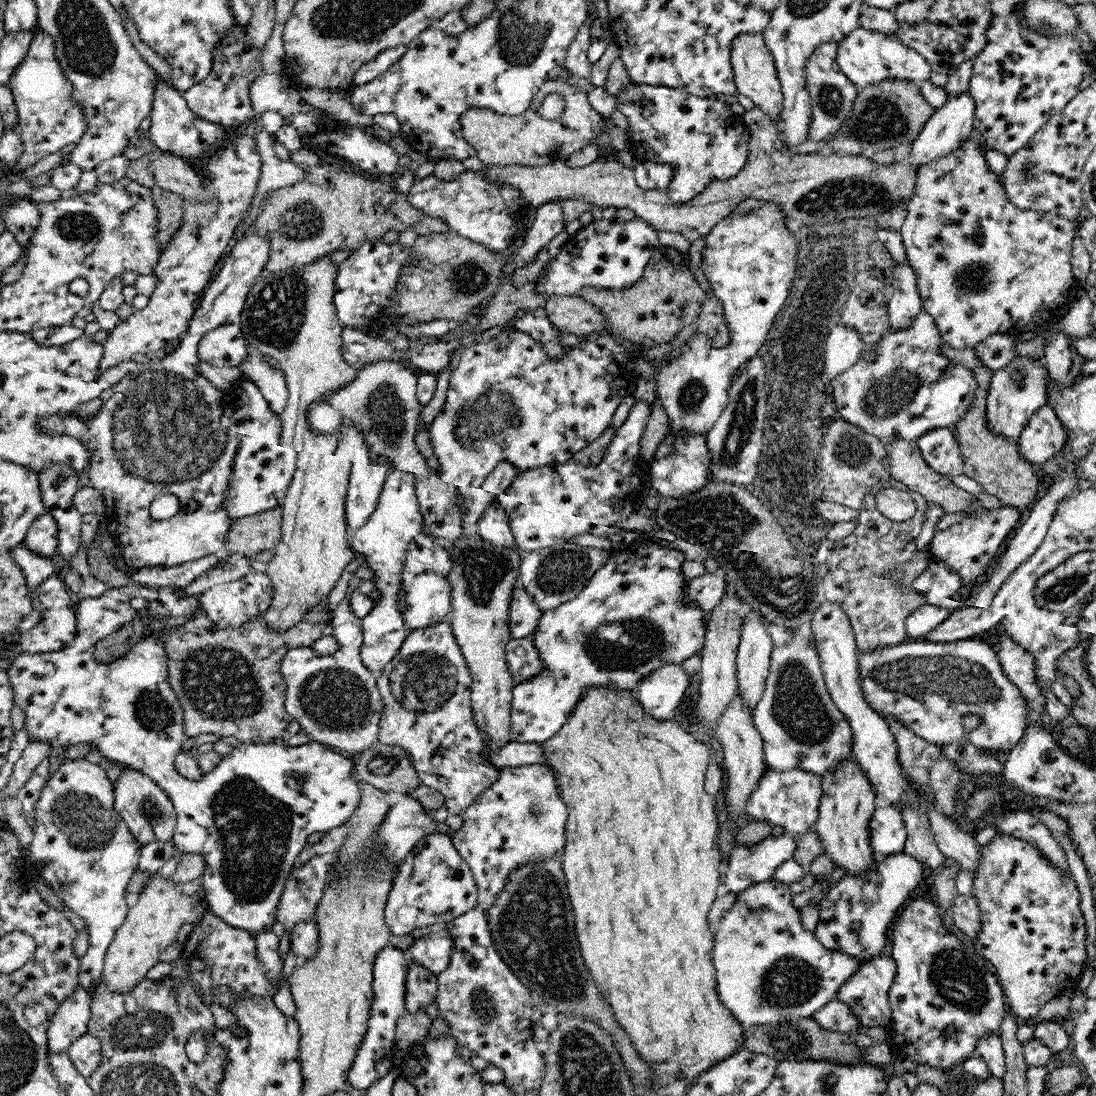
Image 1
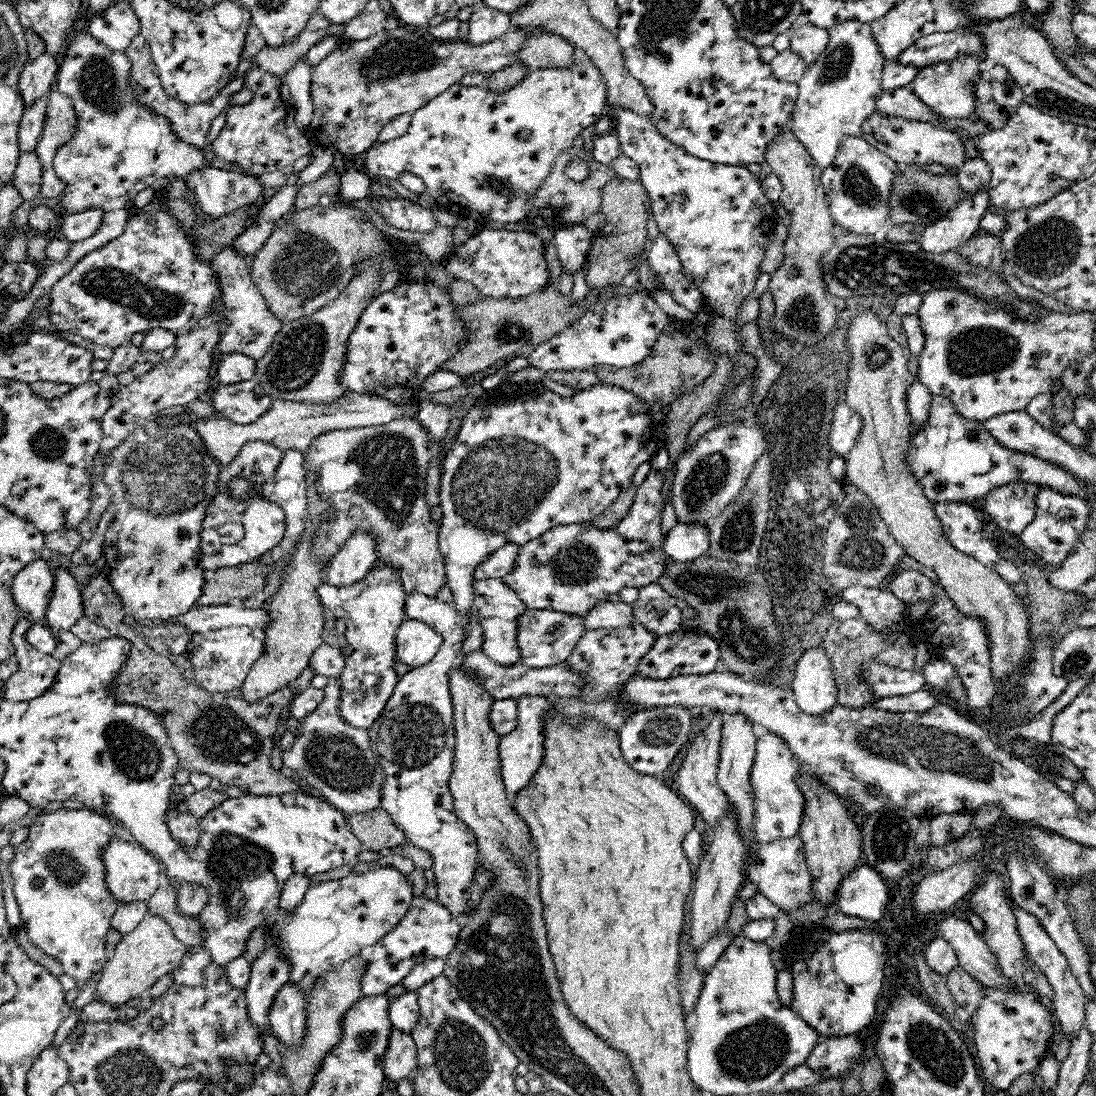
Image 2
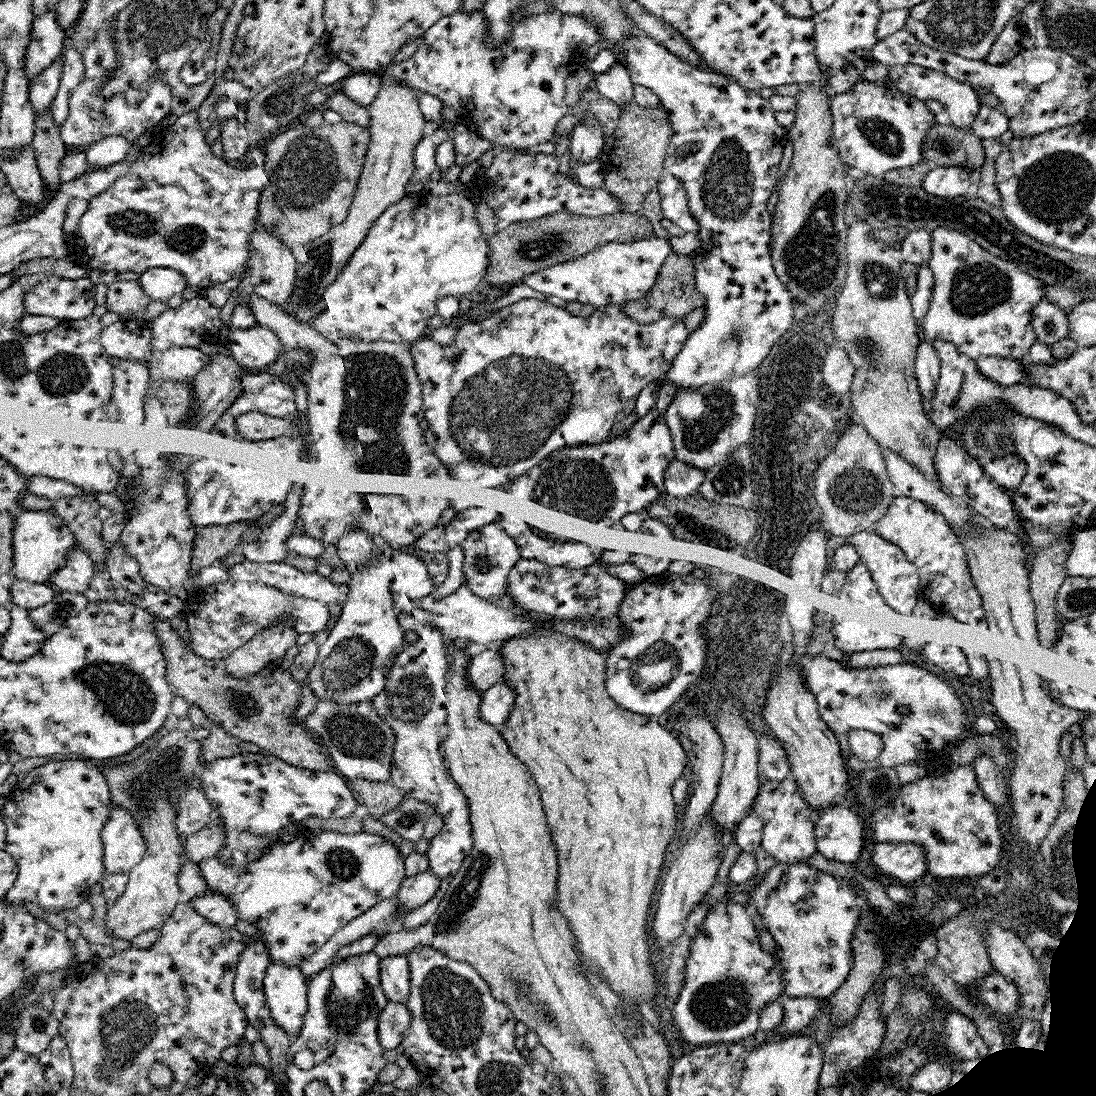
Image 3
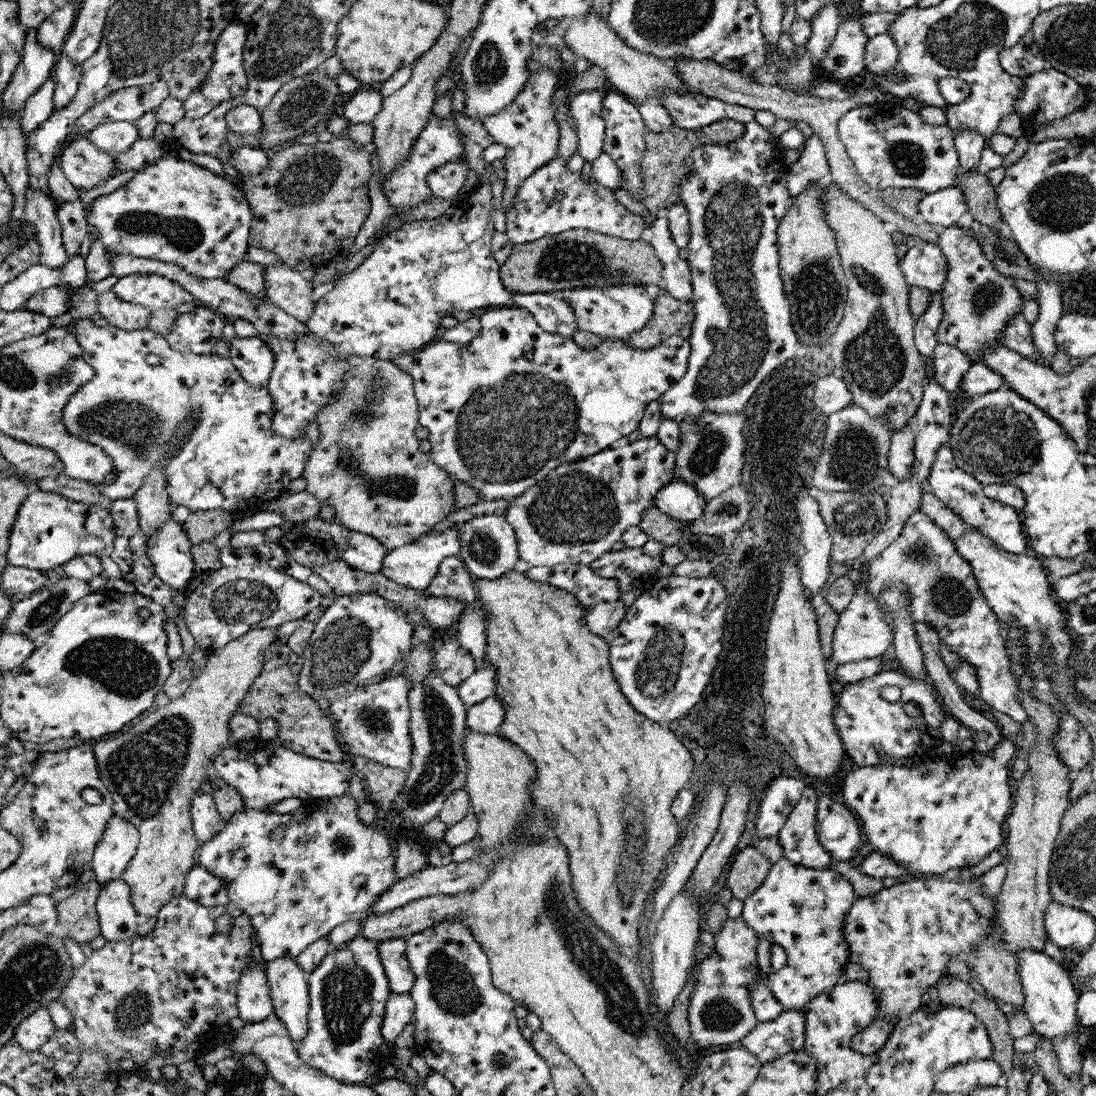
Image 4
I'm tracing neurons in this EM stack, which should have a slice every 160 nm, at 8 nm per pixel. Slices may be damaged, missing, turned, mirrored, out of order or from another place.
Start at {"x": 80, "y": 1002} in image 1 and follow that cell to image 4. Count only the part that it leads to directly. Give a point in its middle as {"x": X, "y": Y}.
{"x": 40, "y": 1026}

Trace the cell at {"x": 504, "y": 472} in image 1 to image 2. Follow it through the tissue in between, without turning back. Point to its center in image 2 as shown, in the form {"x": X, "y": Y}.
{"x": 501, "y": 564}

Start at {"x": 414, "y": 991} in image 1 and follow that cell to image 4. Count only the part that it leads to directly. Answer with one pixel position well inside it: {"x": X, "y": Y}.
{"x": 399, "y": 1013}

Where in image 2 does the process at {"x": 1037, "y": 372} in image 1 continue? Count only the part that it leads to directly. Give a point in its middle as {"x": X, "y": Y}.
{"x": 1012, "y": 507}

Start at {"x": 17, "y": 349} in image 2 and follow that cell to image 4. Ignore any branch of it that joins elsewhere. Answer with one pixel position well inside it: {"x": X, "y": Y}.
{"x": 52, "y": 301}

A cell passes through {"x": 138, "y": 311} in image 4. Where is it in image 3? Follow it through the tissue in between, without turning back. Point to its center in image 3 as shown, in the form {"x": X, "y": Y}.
{"x": 127, "y": 298}

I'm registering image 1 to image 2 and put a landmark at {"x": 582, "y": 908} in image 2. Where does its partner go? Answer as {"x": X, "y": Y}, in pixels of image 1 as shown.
{"x": 602, "y": 850}

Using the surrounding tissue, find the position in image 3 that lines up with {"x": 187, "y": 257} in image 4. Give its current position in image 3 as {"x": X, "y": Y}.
{"x": 192, "y": 258}

